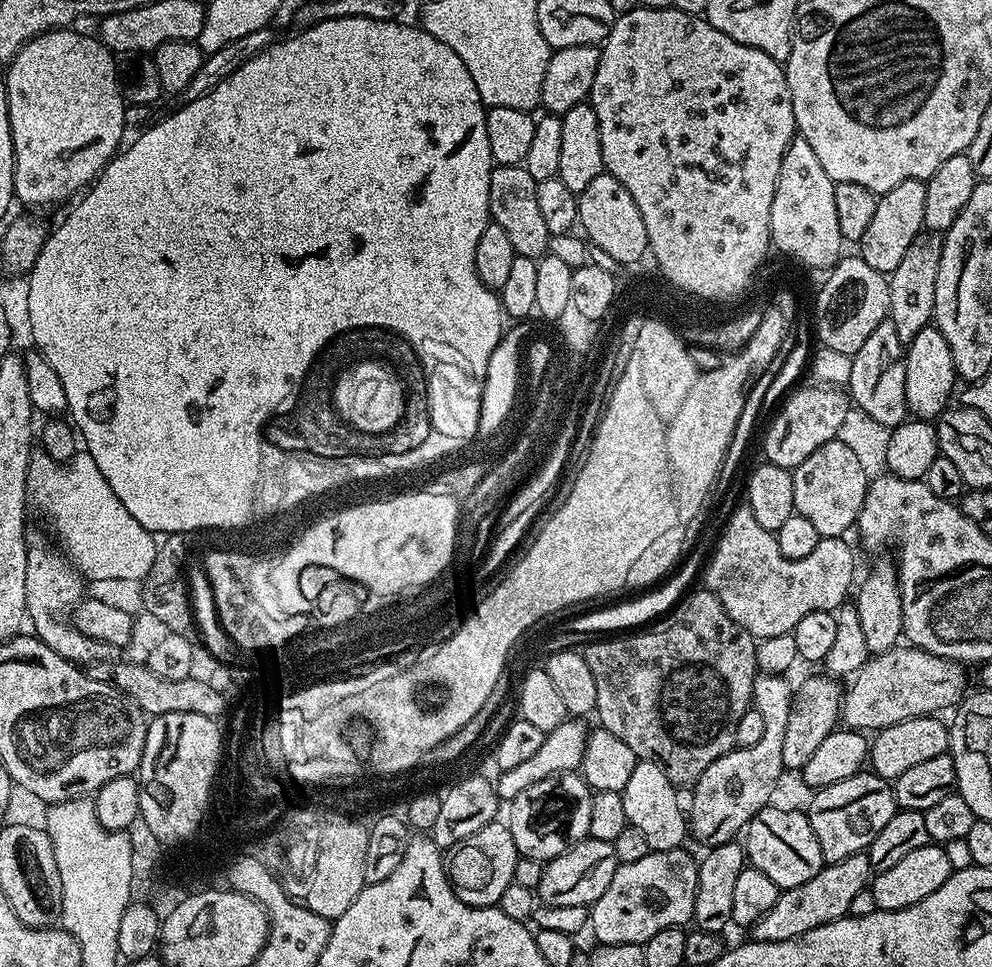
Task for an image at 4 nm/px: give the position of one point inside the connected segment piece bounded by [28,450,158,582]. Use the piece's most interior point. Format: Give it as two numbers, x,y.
101,539

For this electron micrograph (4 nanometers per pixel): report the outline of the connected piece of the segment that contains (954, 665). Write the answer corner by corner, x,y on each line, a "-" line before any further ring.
909,644
897,645
890,651
873,655
858,669
855,676
851,677
849,684
852,685
846,688
842,696
840,720
845,729
863,730
872,734
886,726
906,722
906,718
940,714
943,713
943,708
955,709
969,691
968,672
969,669
957,660
947,660

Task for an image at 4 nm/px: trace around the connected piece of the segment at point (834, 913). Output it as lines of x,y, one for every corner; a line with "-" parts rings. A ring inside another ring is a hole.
867,851
854,854
850,858
842,858
842,862
825,864
810,882
802,882
802,886
785,888
780,893
778,902
758,918
758,922
750,929
753,940
766,942
786,942
786,938
798,938
806,934
806,930
814,930
818,926
826,926
826,922
834,922
848,915
850,902
858,895
858,890
869,887
872,867
868,861

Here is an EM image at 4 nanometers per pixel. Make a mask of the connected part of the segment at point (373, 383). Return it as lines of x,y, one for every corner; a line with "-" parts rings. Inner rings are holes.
372,358
358,361
343,370
333,383
332,395
333,407
342,422
366,434
382,434
393,431
402,418
405,402
408,402
401,377
391,367

